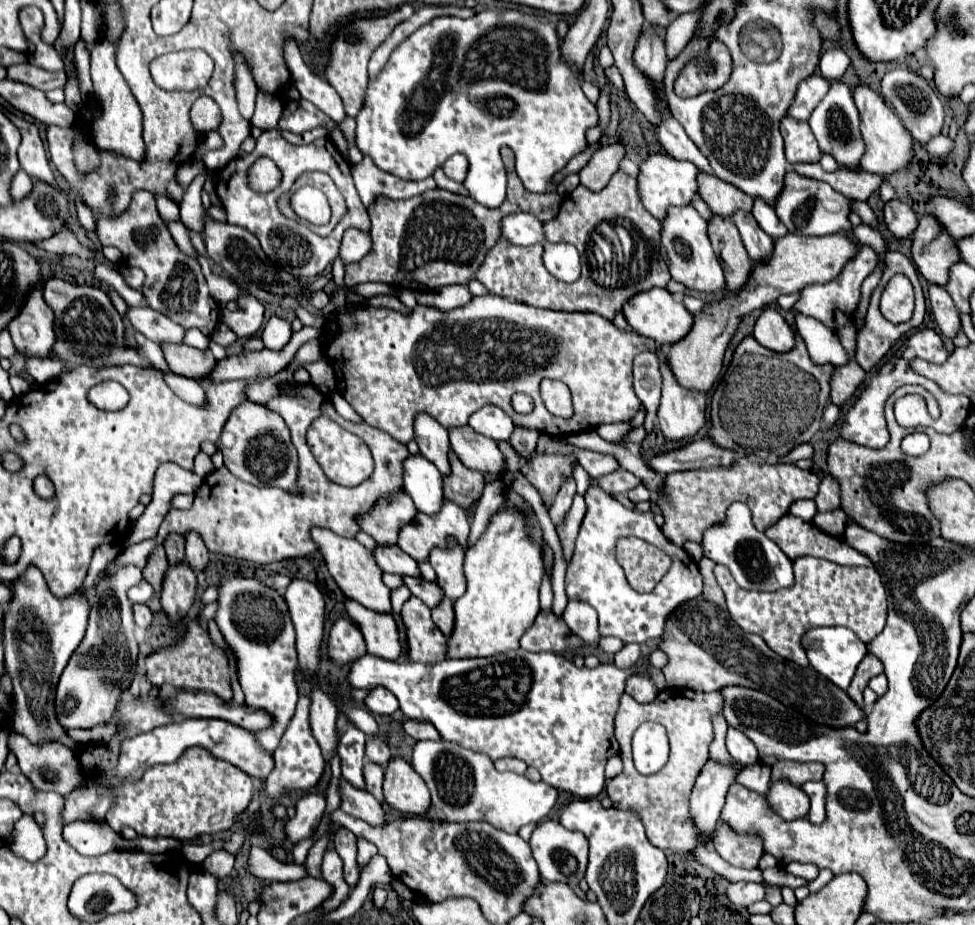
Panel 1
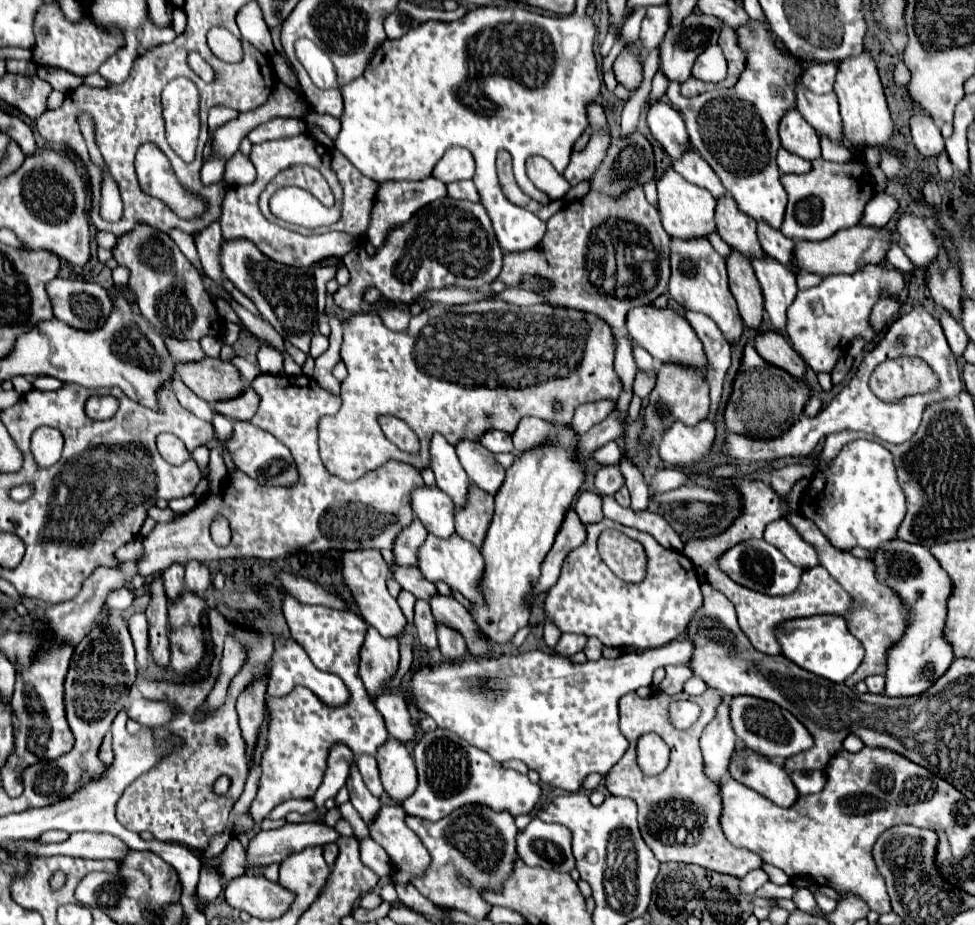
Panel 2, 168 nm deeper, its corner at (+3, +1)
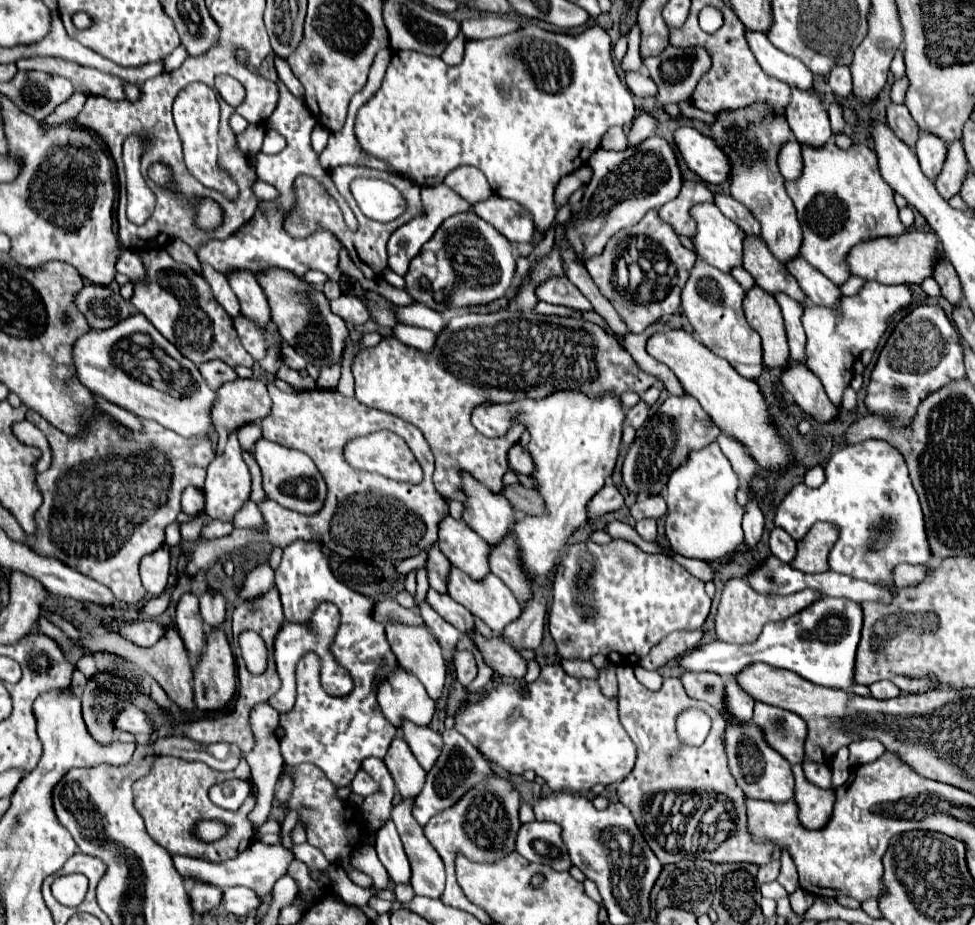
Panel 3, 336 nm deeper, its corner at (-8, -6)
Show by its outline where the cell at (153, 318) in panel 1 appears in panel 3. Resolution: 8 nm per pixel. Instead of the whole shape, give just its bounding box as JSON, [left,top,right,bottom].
[199,359,237,391]

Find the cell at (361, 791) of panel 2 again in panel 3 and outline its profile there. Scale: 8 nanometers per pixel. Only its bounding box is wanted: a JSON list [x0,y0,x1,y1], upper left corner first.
[375,819,411,883]

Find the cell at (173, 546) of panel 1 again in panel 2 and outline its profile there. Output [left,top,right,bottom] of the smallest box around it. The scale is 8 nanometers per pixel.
[164,564,184,602]

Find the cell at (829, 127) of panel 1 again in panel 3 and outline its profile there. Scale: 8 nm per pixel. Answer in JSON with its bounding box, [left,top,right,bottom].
[745,27,813,91]

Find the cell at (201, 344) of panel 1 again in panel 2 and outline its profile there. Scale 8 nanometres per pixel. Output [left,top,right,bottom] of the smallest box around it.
[200,336,222,358]

